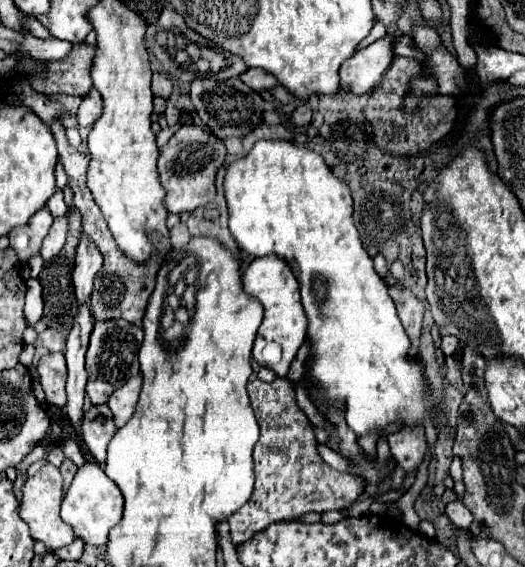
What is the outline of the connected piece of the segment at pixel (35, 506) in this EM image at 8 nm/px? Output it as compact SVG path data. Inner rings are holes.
M46 463L34 477L28 477L24 485L24 497L20 501L20 515L28 523L32 539L40 539L48 551L56 551L74 541L74 533L70 525L60 519L60 503L62 503L62 475L60 469L52 463Z

